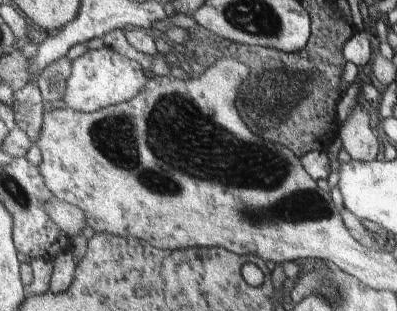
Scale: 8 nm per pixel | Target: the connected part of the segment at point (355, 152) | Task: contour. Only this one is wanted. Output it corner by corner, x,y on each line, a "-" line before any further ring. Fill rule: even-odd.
360,102
339,130
343,148
358,161
374,161
380,154
380,132
370,124
370,112
365,102

